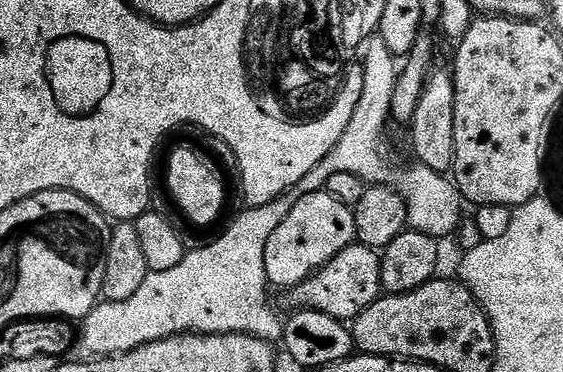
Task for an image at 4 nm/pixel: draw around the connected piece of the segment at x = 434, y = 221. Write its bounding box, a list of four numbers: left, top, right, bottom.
[78,36,466,355]

